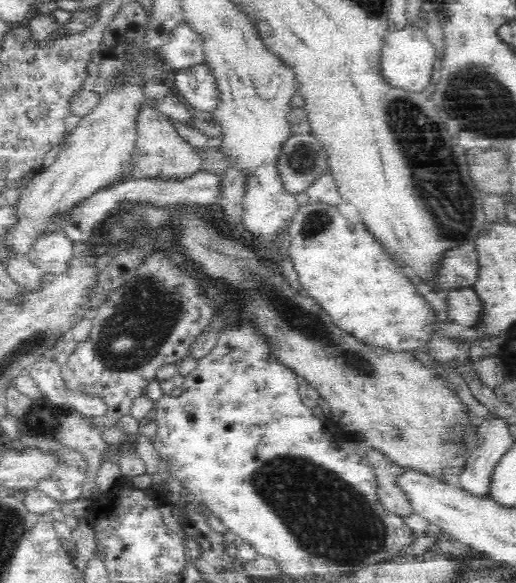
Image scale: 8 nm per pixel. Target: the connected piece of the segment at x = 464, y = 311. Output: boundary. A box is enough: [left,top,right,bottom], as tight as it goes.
[448,289,484,329]

